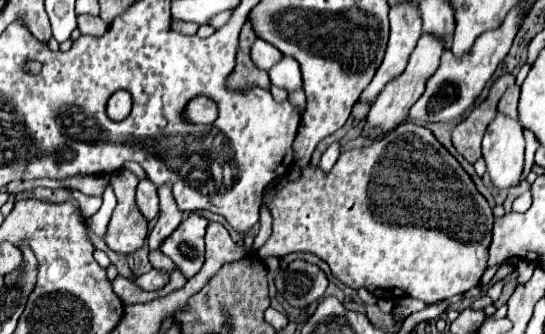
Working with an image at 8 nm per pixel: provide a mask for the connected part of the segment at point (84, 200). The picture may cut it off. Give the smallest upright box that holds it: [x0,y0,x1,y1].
[69,189,101,219]

